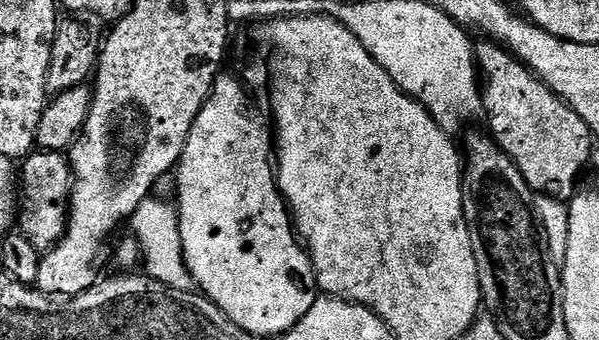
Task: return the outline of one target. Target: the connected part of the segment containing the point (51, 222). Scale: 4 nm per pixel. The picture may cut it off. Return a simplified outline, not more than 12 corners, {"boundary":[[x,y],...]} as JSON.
{"boundary":[[35,150],[18,177],[18,235],[40,254],[67,231],[71,166]]}

